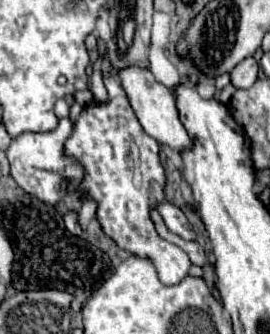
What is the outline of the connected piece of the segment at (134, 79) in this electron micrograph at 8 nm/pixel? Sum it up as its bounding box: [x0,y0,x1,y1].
[118,65,190,151]

